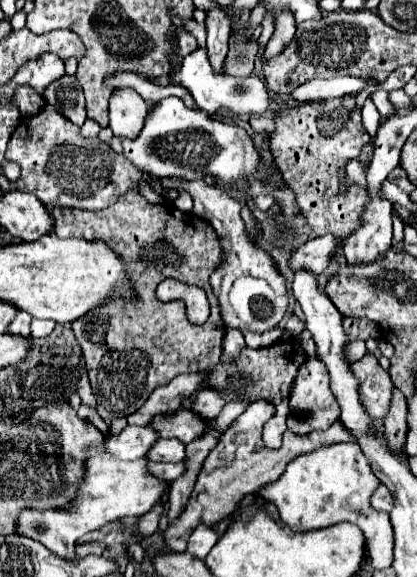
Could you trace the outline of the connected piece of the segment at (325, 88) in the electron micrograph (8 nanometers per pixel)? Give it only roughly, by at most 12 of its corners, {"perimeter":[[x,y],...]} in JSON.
{"perimeter":[[358,77],[310,79],[292,93],[296,103],[344,97],[376,85]]}

